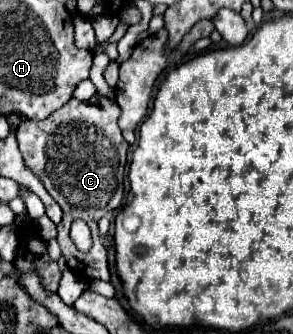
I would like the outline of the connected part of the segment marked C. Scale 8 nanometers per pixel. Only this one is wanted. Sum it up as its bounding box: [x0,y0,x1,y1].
[18,95,130,279]

